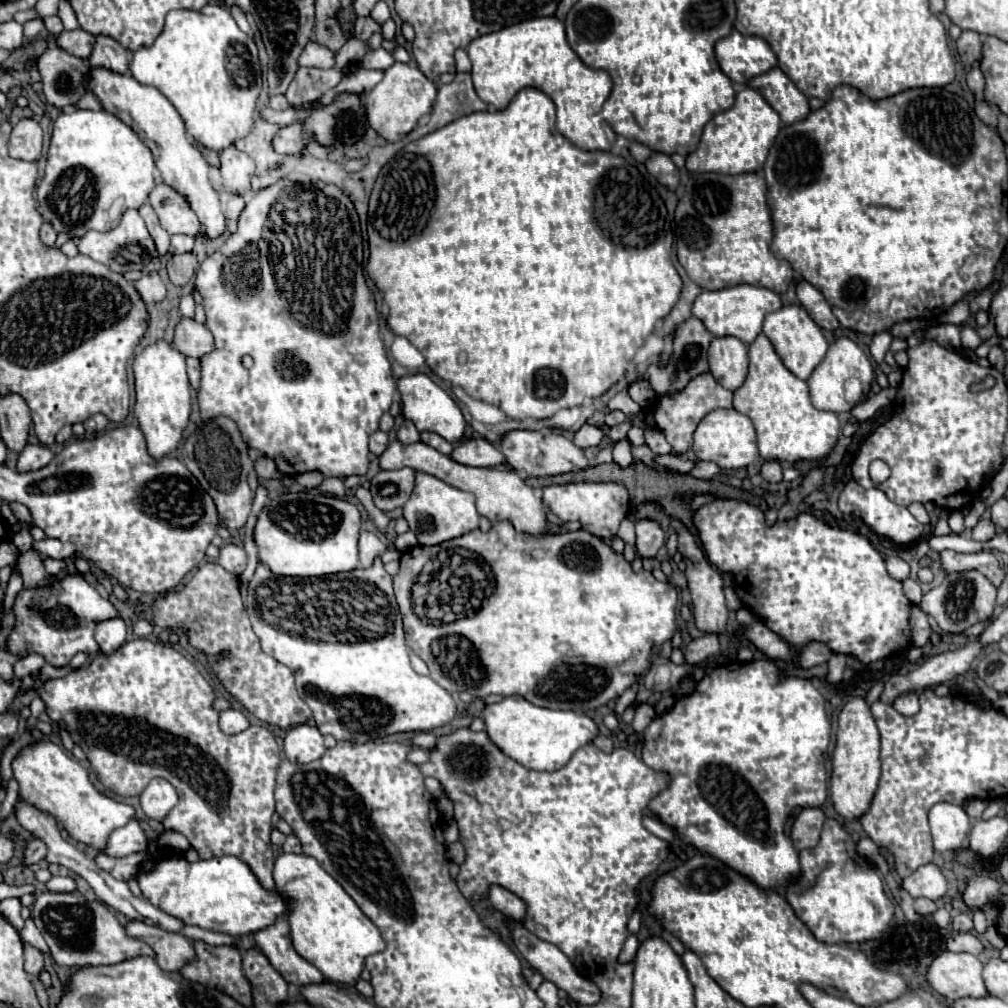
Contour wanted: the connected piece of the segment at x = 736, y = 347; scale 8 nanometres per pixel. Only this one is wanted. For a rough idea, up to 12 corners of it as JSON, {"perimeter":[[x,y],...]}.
{"perimeter":[[715,337],[709,369],[735,391],[747,377],[747,345]]}

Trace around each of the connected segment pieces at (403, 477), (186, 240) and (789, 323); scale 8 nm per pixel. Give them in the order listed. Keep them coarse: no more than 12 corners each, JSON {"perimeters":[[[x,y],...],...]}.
{"perimeters":[[[379,471],[371,495],[381,511],[403,507],[415,471]],[[173,235],[169,253],[187,253],[195,245],[195,237]],[[801,305],[763,321],[785,367],[807,379],[827,353],[823,329]]]}

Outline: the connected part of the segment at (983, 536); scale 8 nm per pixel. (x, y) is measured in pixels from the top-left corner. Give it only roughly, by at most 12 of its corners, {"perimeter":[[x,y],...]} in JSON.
{"perimeter":[[979,519],[973,539],[985,543],[995,537],[991,519]]}

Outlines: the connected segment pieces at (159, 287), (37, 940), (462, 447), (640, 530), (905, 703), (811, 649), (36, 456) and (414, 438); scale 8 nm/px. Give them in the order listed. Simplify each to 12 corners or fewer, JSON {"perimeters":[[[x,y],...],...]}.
{"perimeters":[[[157,273],[133,285],[145,303],[165,299],[165,283]],[[31,919],[25,921],[21,937],[25,943],[47,953],[47,945]],[[485,439],[455,443],[451,459],[469,467],[497,467],[503,453]],[[637,521],[637,555],[653,559],[665,543],[655,521]],[[915,693],[899,697],[893,707],[905,717],[919,711]],[[813,641],[801,651],[801,667],[827,663],[833,653]],[[27,445],[17,471],[37,471],[55,457],[45,445]],[[403,421],[397,441],[405,445],[419,441],[419,431],[411,421]]]}

